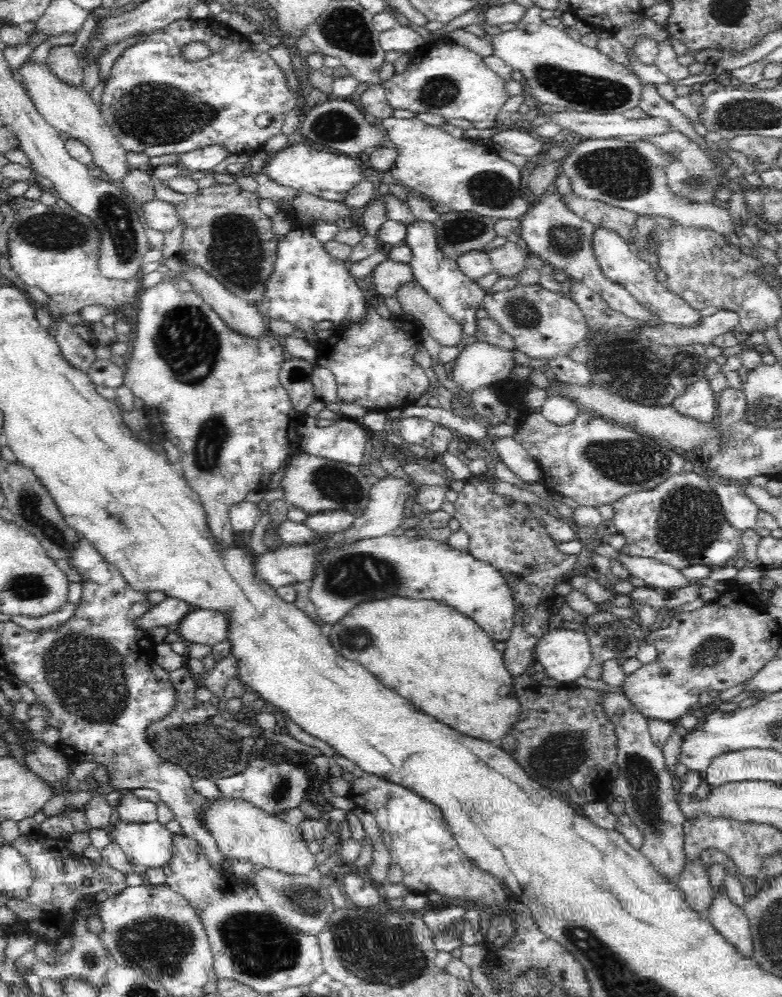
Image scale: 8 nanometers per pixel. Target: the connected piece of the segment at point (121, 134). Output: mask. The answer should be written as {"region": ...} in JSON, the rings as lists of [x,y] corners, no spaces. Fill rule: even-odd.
{"region":[[[192,18],[178,19],[172,21],[163,29],[154,29],[149,35],[146,34],[144,40],[137,40],[132,46],[128,46],[125,50],[122,50],[122,54],[113,63],[110,76],[106,78],[102,98],[100,98],[99,110],[101,111],[101,116],[106,120],[108,127],[110,127],[111,132],[114,134],[114,137],[118,139],[119,144],[127,153],[144,153],[151,159],[169,154],[176,154],[177,156],[186,155],[188,152],[193,152],[198,148],[205,148],[210,145],[214,146],[214,144],[224,144],[229,147],[231,154],[251,155],[264,150],[266,142],[274,134],[278,134],[281,131],[283,121],[291,110],[296,108],[298,104],[302,104],[300,100],[306,100],[306,93],[300,91],[300,94],[298,94],[298,92],[290,90],[286,84],[288,84],[288,78],[284,76],[284,72],[280,70],[278,64],[270,57],[268,51],[258,51],[254,43],[247,36],[240,34],[229,25],[218,22],[214,18],[202,20]],[[194,42],[201,42],[207,46],[209,48],[209,55],[201,59],[186,59],[184,57],[184,48],[190,46],[190,44],[194,44]]]}

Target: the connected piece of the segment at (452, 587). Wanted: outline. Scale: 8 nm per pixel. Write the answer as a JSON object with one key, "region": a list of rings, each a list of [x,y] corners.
{"region":[[[390,534],[360,540],[338,552],[322,554],[322,564],[316,568],[309,590],[309,600],[327,628],[344,618],[354,604],[380,600],[392,594],[440,600],[446,607],[452,607],[474,621],[492,641],[509,640],[515,626],[514,594],[497,568],[476,560],[469,552],[419,534],[413,537]]]}

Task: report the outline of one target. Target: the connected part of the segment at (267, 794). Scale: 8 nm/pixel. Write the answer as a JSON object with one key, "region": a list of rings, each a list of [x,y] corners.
{"region":[[[254,754],[250,757],[248,768],[242,774],[218,779],[215,783],[224,797],[230,800],[241,800],[265,814],[277,816],[280,811],[297,807],[304,800],[309,787],[308,781],[308,774],[303,767],[286,761],[272,764],[267,758]]]}

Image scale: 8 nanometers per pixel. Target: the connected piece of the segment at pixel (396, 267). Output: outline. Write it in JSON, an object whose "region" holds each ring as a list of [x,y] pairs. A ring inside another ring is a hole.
{"region":[[[388,258],[369,273],[366,281],[370,283],[377,296],[383,299],[392,297],[400,283],[412,279],[413,270],[410,263],[398,263]]]}

